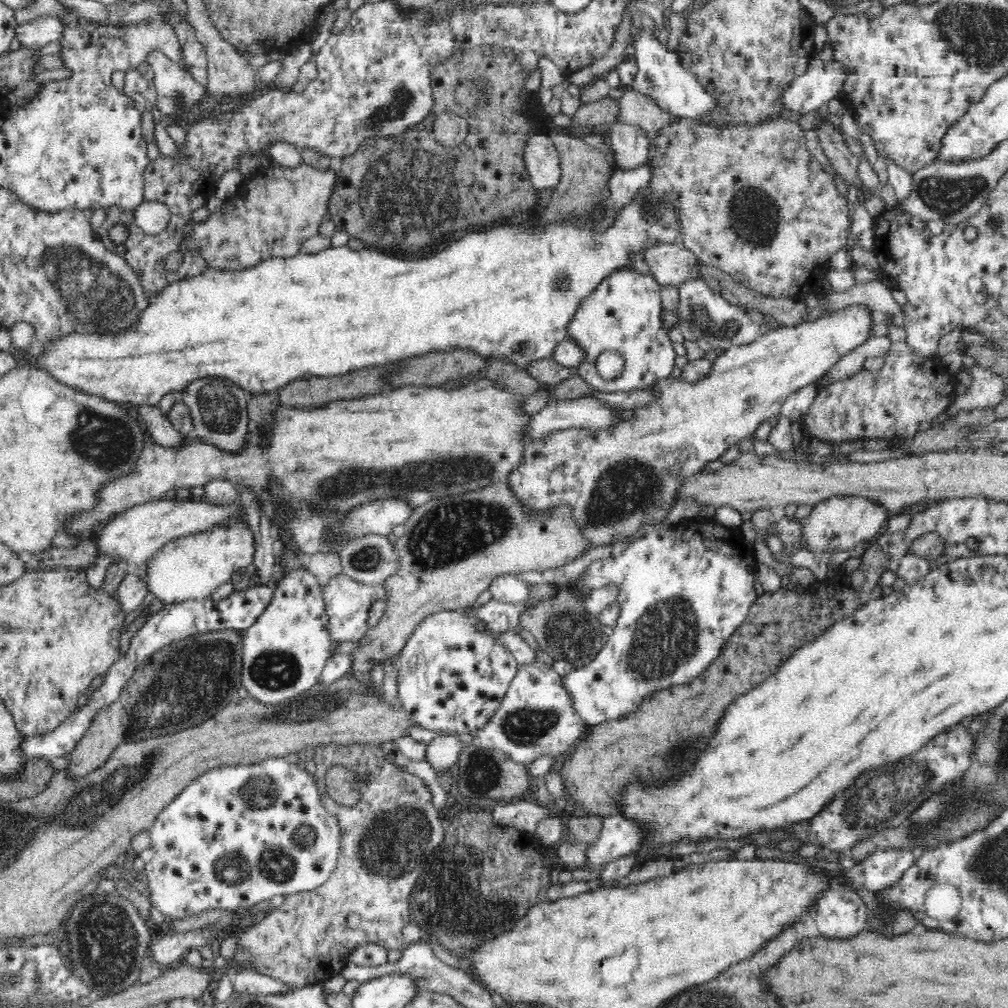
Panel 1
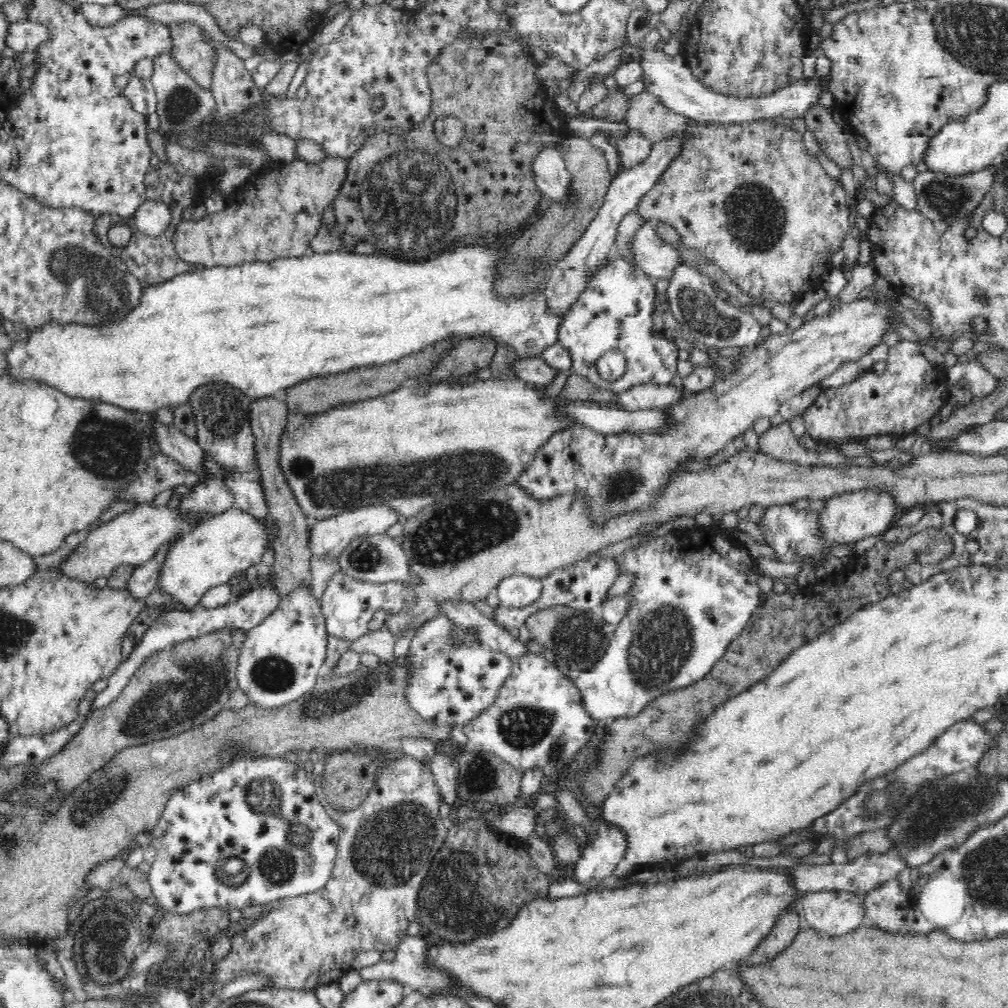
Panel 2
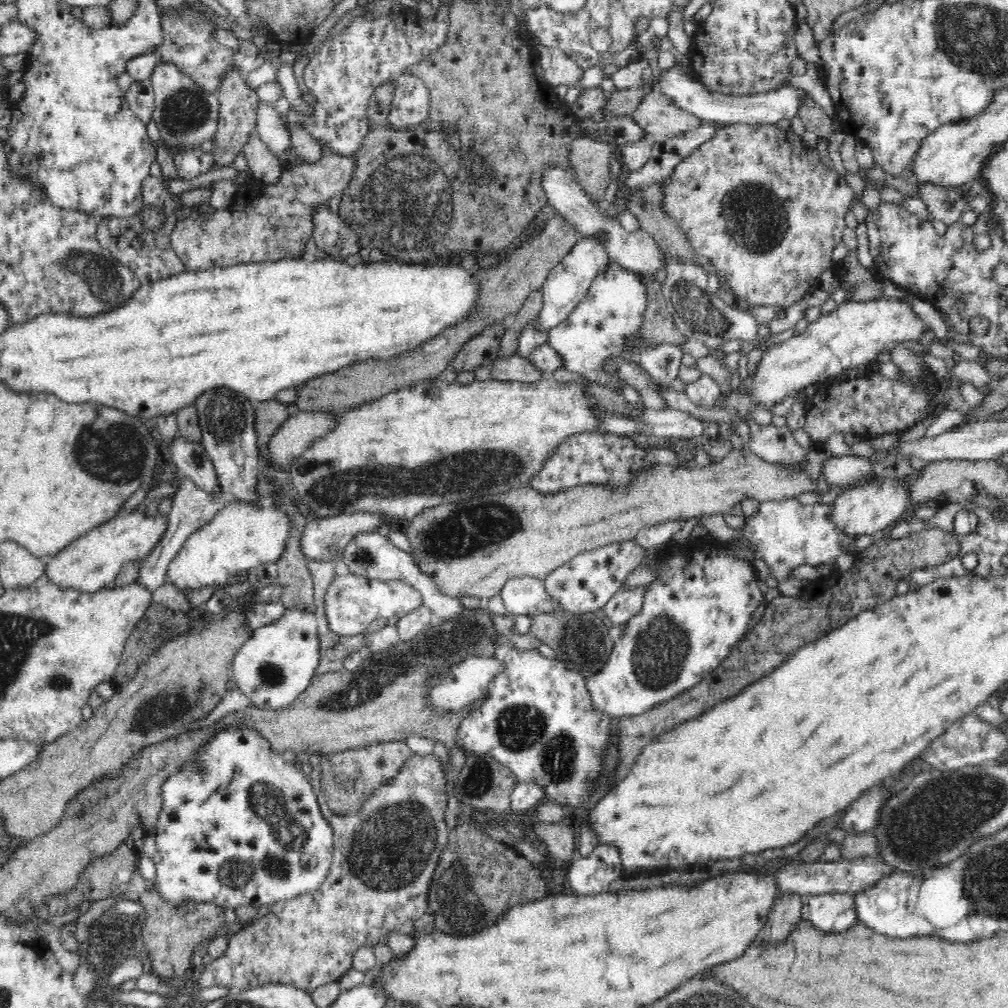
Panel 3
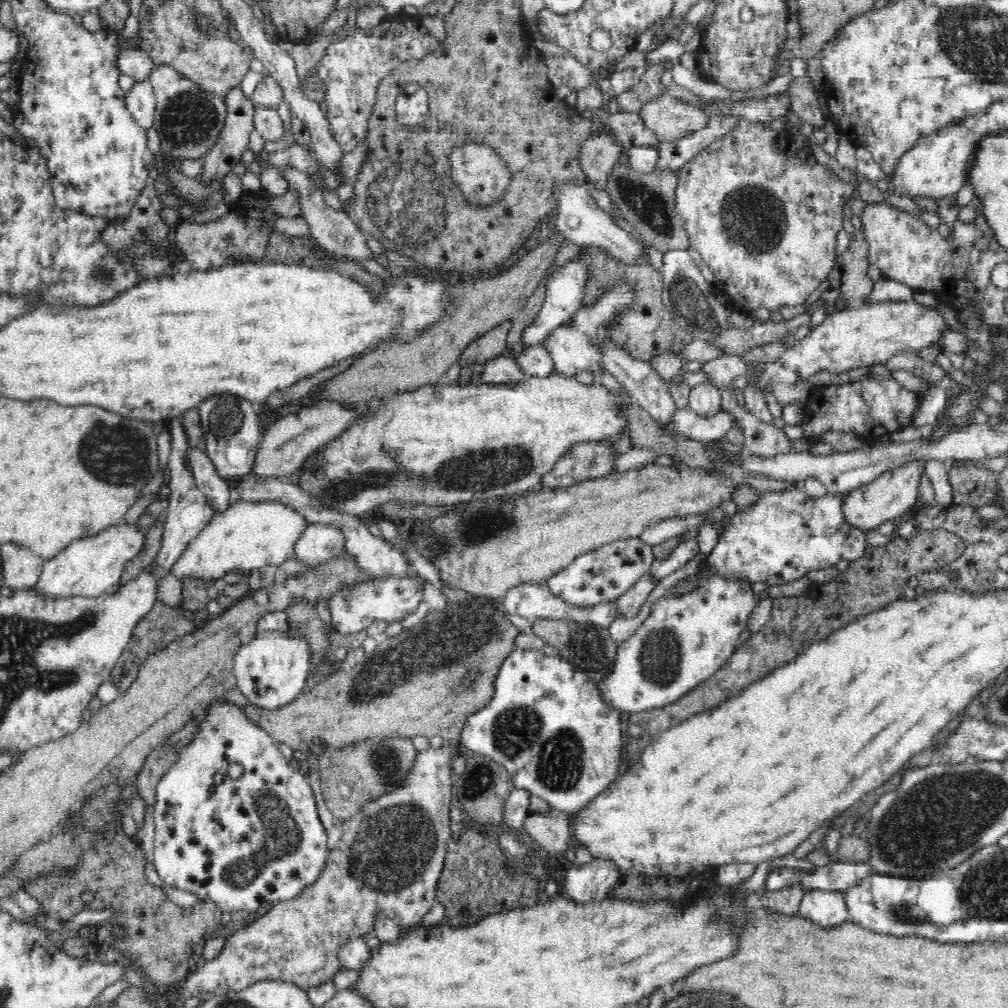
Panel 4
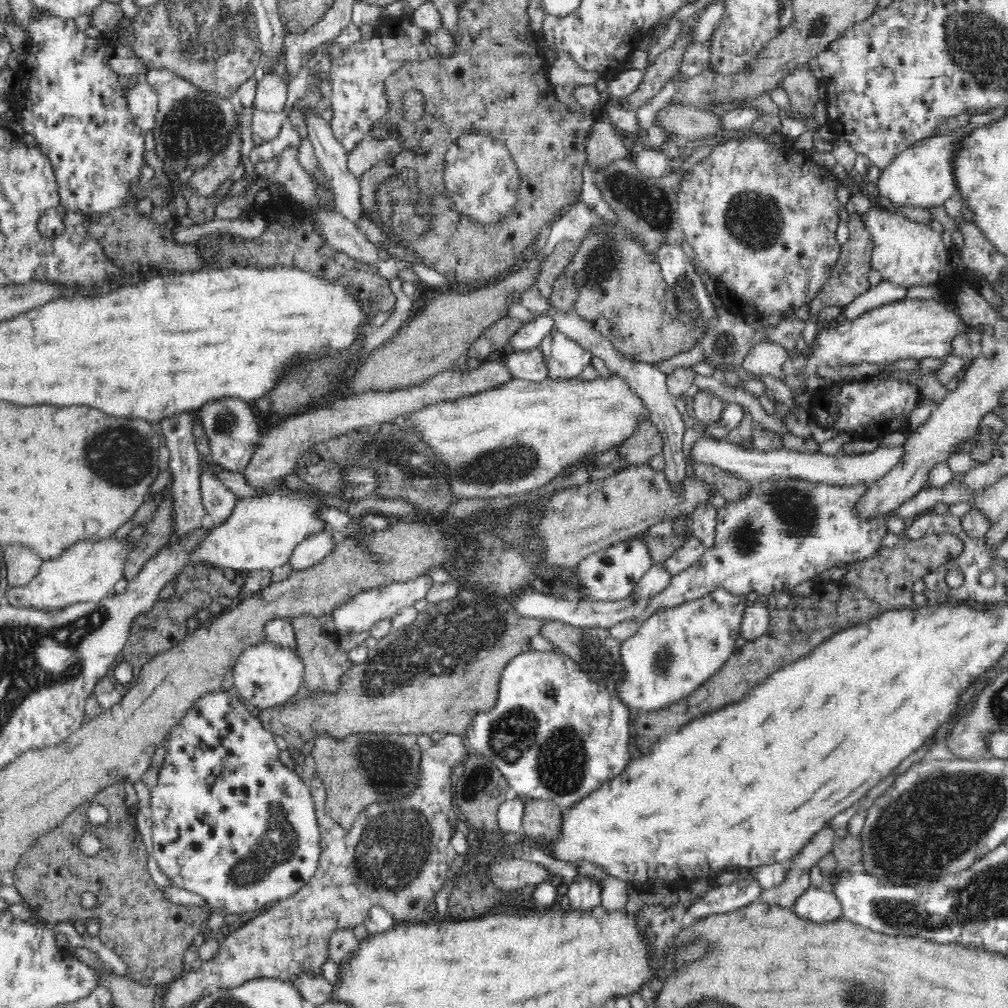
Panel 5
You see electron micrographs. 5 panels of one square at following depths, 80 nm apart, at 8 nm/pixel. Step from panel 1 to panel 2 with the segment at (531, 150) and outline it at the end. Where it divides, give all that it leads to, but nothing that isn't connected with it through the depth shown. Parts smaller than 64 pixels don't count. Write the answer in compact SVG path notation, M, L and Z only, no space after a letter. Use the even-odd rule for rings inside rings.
M554 145L538 150L538 154L532 158L531 171L536 188L541 193L556 201L567 199L568 171L562 154Z

